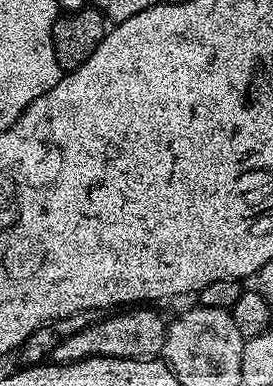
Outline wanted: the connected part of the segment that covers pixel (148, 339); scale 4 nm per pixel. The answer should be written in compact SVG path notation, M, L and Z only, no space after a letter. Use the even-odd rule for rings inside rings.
M122 309L107 314L107 319L99 318L89 323L80 333L72 333L60 345L56 345L52 359L55 363L75 363L81 359L91 359L97 355L116 359L157 359L162 355L167 331L167 320L162 320L150 309Z

